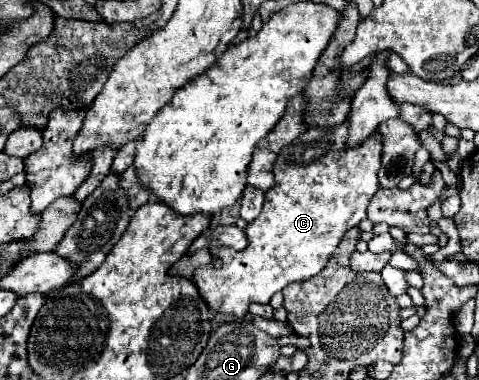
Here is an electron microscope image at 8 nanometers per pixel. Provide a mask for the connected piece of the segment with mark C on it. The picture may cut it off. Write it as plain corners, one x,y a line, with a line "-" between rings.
347,122
337,128
309,128
293,144
281,148
273,164
275,186
265,192
265,204
261,214
247,224
247,248
233,252
227,248
209,248
213,258
221,258
221,266
201,266
193,272
193,284
201,298
209,302
209,308
243,318
249,312
249,304
269,304
269,298
283,290
287,284
303,282
321,272
345,236
345,232
367,218
367,202
379,190
377,172
381,164
381,136
375,134
357,148
347,148

